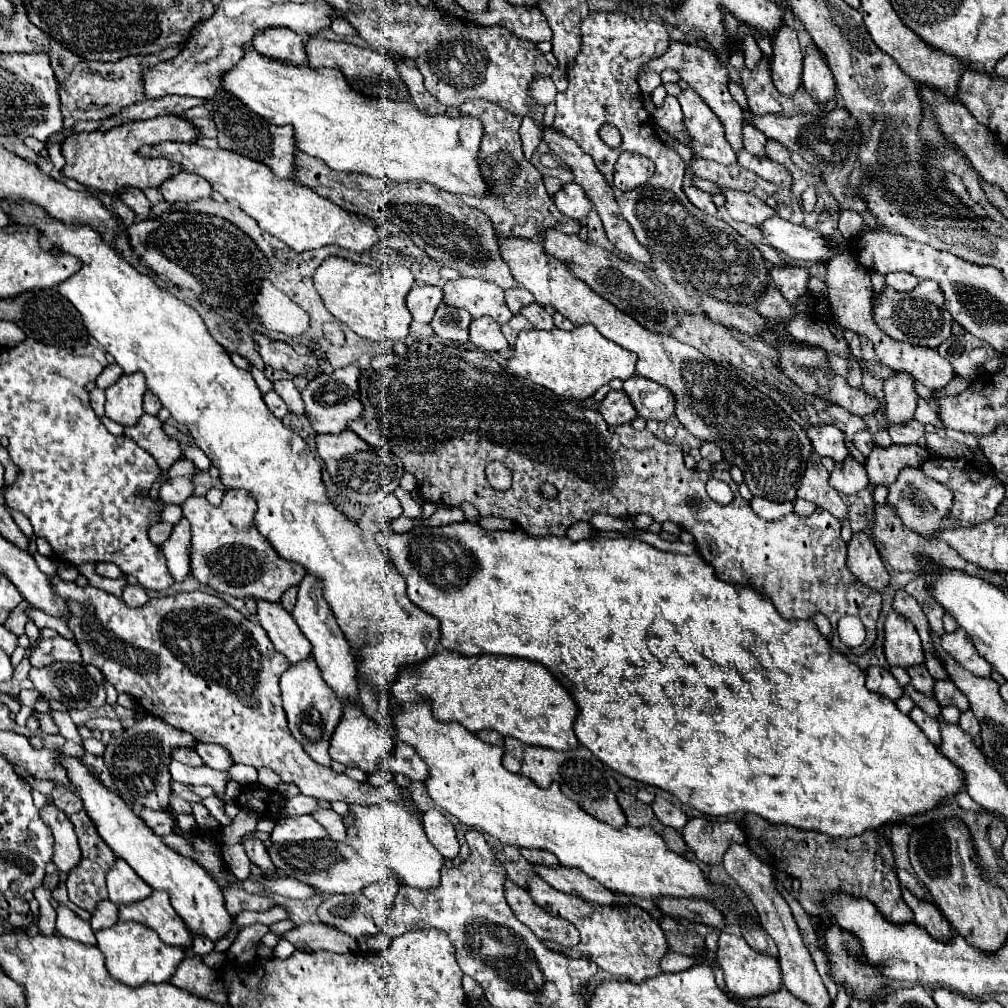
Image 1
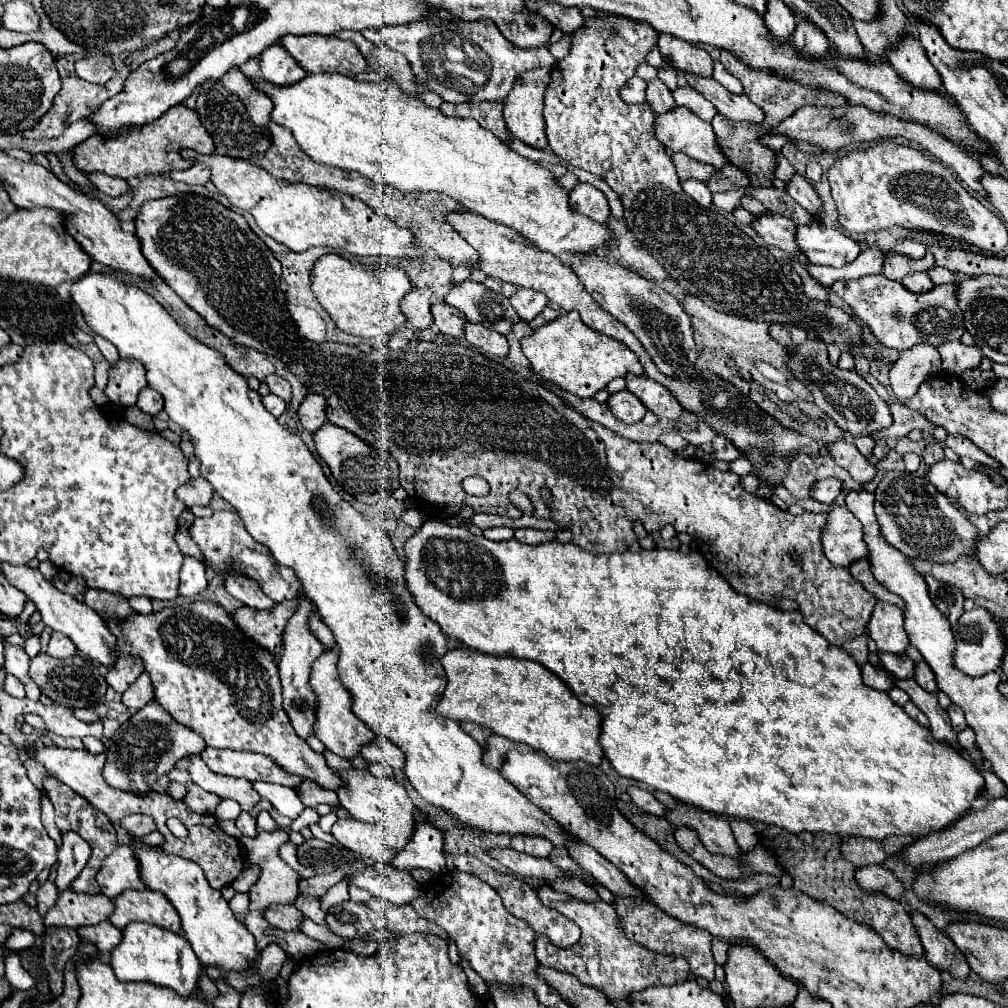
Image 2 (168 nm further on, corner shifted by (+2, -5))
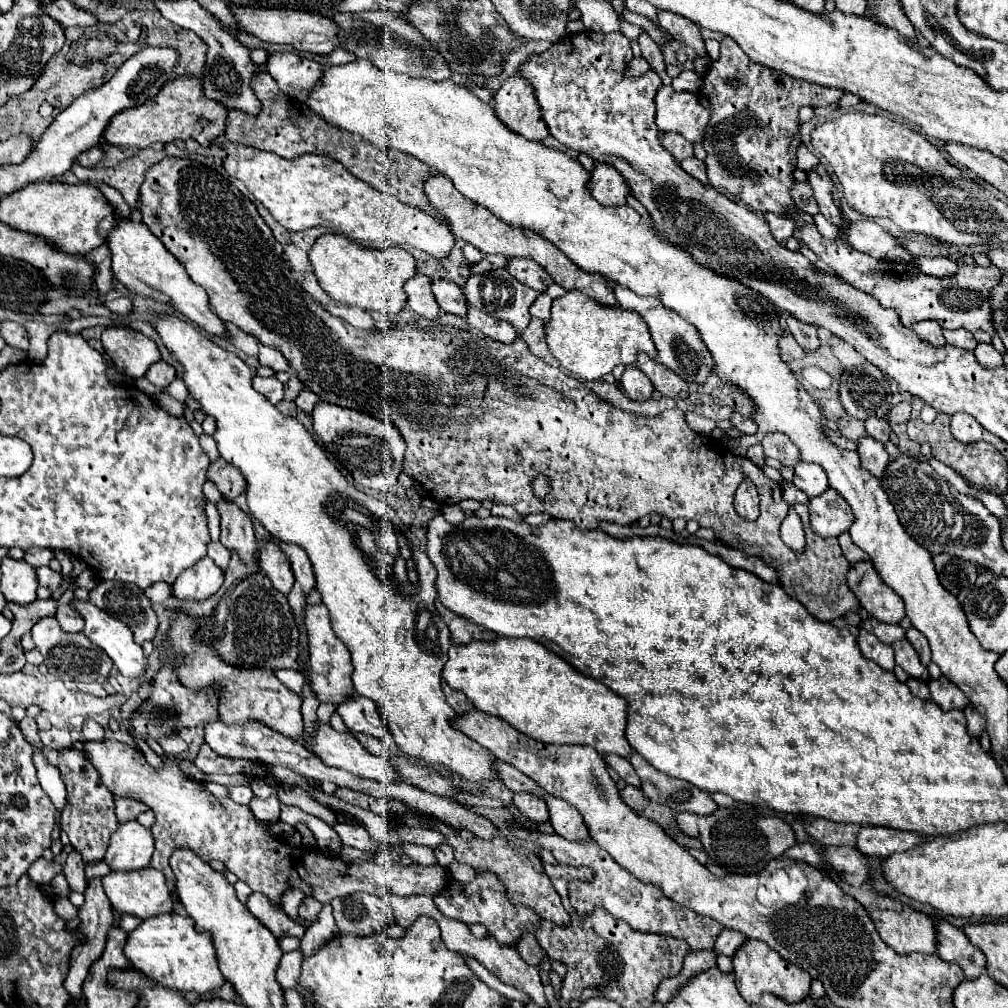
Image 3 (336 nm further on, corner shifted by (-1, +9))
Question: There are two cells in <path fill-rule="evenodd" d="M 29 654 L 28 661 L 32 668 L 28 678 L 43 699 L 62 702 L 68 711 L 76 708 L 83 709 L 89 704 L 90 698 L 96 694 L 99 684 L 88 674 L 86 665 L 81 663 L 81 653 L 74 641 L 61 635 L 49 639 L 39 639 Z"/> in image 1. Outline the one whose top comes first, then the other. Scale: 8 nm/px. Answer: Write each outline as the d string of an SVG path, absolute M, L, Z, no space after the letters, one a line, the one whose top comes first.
M61 635L49 639L39 639L29 654L29 664L34 668L42 668L58 662L81 663L78 646L74 641Z
M58 662L42 668L32 667L28 678L34 685L34 689L40 693L43 699L62 702L68 711L76 708L85 708L89 704L90 698L94 697L99 688L99 684L88 674L86 665L83 663Z

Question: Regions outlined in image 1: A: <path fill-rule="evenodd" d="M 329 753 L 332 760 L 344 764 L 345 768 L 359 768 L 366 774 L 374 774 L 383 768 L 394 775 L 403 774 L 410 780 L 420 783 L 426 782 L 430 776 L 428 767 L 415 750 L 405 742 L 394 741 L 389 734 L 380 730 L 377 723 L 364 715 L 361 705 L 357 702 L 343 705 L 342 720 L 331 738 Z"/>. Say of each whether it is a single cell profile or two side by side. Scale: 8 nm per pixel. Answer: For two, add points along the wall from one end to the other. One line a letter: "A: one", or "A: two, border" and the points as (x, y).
A: two, border (395, 741), (393, 749), (381, 762), (383, 767)

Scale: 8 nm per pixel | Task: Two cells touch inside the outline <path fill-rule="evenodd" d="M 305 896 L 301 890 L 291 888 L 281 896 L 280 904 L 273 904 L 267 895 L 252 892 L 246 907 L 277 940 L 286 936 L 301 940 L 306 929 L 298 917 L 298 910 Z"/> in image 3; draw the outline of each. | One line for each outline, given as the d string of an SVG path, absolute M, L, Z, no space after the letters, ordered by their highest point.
M296 888L289 889L288 892L285 892L283 896L281 896L280 904L283 911L289 914L294 921L302 921L300 917L298 917L298 910L305 896L301 890Z
M252 892L246 901L246 907L277 940L286 936L301 940L305 935L306 929L301 922L294 921L289 914L283 911L281 904L273 904L263 893Z

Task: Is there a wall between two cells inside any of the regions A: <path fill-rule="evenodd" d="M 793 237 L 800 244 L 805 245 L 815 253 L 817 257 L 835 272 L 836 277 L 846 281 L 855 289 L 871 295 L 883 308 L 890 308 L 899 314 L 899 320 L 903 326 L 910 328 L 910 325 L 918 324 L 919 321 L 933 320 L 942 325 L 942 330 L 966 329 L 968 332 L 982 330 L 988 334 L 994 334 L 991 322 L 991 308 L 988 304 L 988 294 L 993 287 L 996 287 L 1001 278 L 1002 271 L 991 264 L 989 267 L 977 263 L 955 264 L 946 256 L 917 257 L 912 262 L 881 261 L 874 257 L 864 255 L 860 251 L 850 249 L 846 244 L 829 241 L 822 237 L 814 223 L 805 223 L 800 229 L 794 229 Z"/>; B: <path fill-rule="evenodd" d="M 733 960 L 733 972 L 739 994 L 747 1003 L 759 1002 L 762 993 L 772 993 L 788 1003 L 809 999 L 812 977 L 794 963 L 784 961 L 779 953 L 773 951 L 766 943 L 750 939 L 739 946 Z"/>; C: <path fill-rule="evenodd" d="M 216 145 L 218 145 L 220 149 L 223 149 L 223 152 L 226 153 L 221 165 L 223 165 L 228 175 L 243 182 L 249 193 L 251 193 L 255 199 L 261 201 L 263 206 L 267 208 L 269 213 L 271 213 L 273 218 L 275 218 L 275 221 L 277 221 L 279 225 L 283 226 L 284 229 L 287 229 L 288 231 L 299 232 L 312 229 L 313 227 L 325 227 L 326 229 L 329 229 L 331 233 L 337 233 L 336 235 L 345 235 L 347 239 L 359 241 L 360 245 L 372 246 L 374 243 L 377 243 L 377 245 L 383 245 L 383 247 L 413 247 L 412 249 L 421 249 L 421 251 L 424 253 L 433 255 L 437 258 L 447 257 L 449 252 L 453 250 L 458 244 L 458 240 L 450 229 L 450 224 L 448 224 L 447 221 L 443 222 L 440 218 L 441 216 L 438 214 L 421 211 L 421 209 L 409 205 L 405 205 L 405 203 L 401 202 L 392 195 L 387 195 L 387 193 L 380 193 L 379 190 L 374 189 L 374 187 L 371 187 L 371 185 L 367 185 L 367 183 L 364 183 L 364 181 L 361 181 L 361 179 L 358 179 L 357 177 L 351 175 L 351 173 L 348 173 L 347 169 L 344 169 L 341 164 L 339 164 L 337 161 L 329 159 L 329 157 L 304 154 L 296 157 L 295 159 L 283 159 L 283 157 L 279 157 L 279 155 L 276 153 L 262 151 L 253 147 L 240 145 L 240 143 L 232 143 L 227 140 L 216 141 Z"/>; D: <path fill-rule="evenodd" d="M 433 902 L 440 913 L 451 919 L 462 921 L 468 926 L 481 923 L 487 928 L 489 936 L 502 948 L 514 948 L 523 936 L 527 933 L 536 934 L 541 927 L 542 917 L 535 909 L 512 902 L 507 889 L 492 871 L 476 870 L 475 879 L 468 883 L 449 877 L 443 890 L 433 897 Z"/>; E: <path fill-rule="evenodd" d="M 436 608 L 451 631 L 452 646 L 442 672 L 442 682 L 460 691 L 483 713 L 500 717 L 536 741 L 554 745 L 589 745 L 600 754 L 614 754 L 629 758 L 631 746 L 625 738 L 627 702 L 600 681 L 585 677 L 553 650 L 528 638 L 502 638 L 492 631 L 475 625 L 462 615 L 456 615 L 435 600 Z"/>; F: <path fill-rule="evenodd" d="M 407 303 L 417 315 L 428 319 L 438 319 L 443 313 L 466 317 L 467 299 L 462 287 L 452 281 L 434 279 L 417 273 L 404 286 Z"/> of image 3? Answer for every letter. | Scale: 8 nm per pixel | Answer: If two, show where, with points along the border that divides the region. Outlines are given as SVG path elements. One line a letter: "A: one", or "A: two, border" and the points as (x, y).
A: two, border (912, 261), (920, 272), (937, 277), (948, 276), (953, 273), (958, 264)
B: one
C: one
D: one
E: two, border (498, 637), (490, 640), (472, 640), (462, 644), (452, 644)
F: two, border (432, 280), (432, 294), (436, 305), (443, 312)

